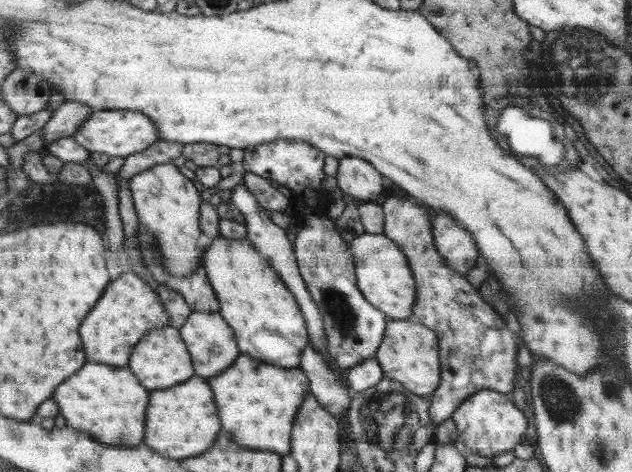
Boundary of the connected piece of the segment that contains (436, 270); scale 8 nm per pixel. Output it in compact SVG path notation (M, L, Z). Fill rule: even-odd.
M390 196L382 207L383 234L405 252L416 279L417 301L413 318L433 329L440 339L441 386L430 395L432 420L436 424L445 422L466 399L482 389L513 393L513 381L518 377L518 361L514 363L514 335L502 323L504 319L500 319L498 313L480 299L478 291L464 279L464 275L450 269L444 257L436 252L432 223L425 204L417 199Z

